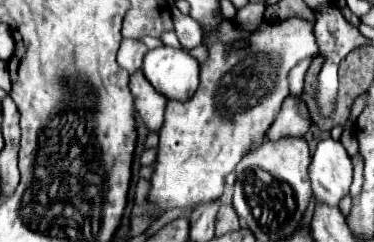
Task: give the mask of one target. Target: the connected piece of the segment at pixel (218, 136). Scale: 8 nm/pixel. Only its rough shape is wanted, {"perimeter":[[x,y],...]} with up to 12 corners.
{"perimeter":[[299,17],[249,51],[227,25],[189,101],[169,101],[147,201],[219,201],[265,141],[287,73],[319,45]]}

